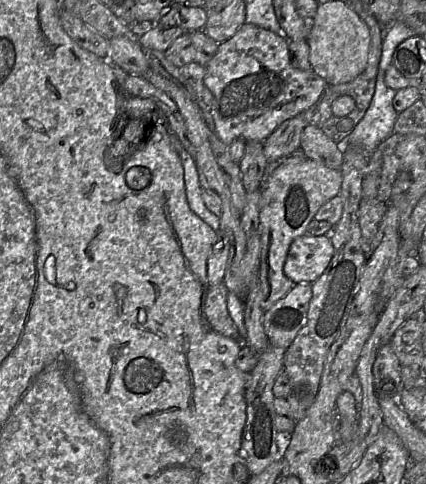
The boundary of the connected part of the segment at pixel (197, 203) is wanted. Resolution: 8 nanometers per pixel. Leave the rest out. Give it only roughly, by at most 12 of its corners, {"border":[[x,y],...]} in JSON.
{"border":[[179,152],[190,209],[216,232],[220,217],[203,201],[194,158]]}

